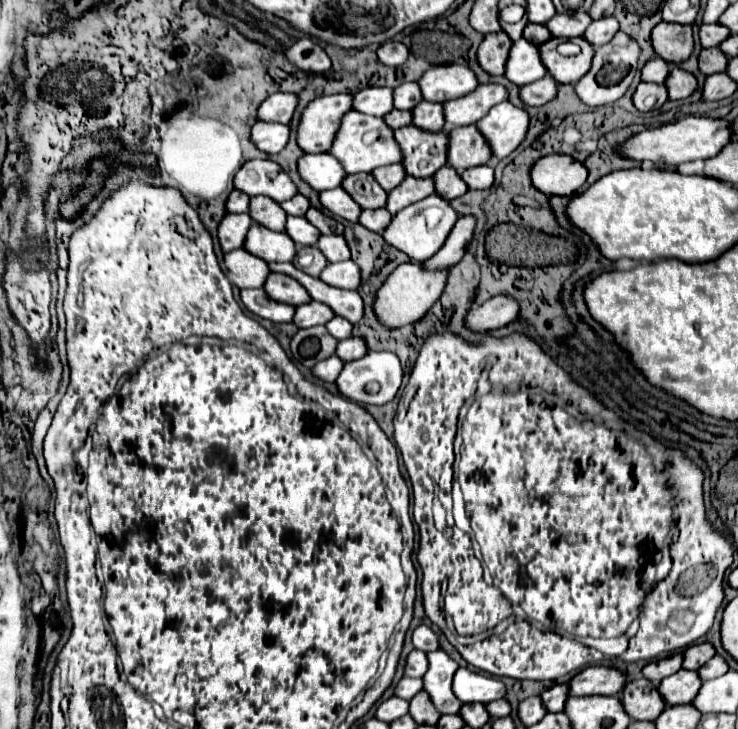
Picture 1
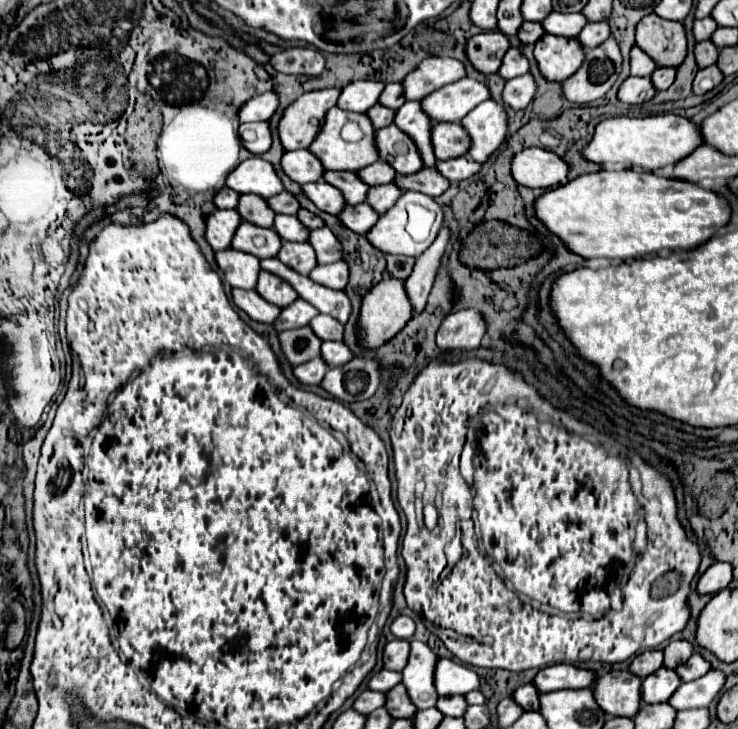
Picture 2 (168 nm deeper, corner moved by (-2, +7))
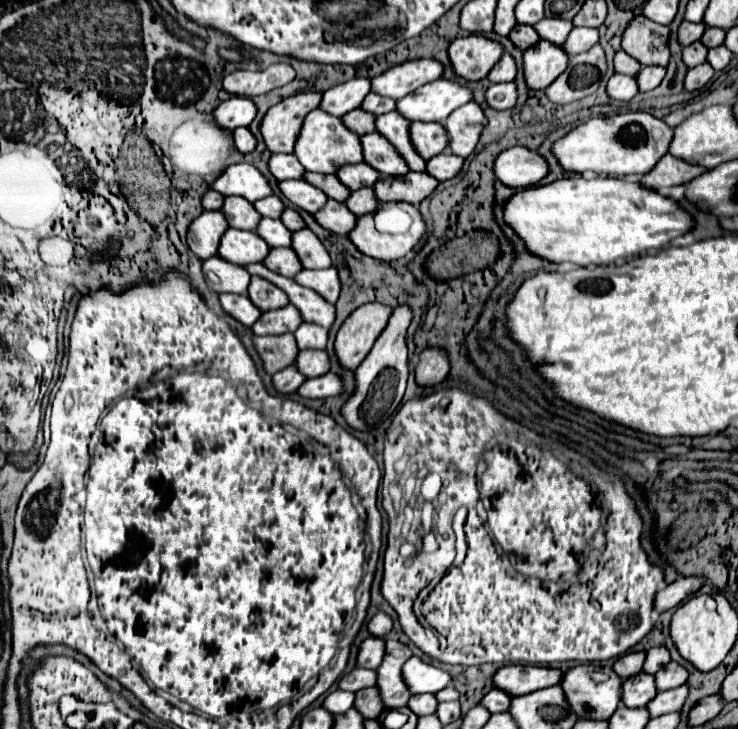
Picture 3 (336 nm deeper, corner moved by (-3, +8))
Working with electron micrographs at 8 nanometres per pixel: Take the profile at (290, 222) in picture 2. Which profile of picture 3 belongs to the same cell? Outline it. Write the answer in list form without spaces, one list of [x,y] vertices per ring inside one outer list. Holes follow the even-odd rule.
[[[263,218],[255,232],[259,234],[259,238],[263,238],[269,248],[279,248],[279,246],[291,246],[291,232],[279,222],[279,220],[269,220]]]

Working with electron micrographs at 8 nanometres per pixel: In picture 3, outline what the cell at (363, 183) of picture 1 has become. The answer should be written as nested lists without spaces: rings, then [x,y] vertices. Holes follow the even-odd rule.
[[[305,172],[303,180],[317,186],[319,190],[323,190],[327,194],[327,198],[333,198],[337,202],[345,202],[345,196],[349,196],[349,188],[345,188],[333,174],[321,176],[321,174],[315,174],[315,172]]]

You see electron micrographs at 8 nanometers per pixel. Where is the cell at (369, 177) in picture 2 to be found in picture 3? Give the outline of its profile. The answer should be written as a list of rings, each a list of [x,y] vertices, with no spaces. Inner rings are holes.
[[[359,162],[359,164],[339,166],[335,176],[349,190],[357,190],[357,188],[363,188],[363,186],[373,186],[379,178],[379,172],[373,172],[373,168],[369,168],[365,162]]]

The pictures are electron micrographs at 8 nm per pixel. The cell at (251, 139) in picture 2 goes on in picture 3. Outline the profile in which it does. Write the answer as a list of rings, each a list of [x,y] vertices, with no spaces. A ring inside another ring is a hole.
[[[237,128],[237,130],[233,132],[233,140],[235,140],[235,148],[237,148],[241,154],[253,152],[253,150],[255,150],[255,144],[257,144],[255,136],[253,136],[247,128]]]

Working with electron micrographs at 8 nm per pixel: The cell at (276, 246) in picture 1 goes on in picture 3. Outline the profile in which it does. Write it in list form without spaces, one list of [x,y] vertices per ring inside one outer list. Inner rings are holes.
[[[235,228],[225,230],[225,234],[221,236],[219,250],[217,250],[219,258],[231,264],[239,264],[239,266],[263,262],[267,252],[269,252],[269,246],[255,232],[245,232],[245,230],[235,230]]]

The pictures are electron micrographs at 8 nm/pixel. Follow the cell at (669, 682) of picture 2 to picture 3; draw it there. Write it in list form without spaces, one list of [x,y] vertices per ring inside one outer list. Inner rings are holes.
[[[637,674],[637,676],[631,676],[623,682],[621,686],[621,702],[627,706],[627,708],[645,708],[645,704],[657,694],[657,688],[655,688],[655,678],[649,676],[649,674]]]

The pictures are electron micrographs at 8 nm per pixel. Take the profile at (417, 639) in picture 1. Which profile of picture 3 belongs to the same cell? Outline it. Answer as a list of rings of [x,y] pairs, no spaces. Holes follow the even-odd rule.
[[[377,612],[377,614],[367,622],[369,634],[371,634],[371,636],[377,636],[377,638],[383,638],[383,636],[391,630],[391,626],[393,626],[393,620],[391,620],[387,614],[383,614],[383,612]]]

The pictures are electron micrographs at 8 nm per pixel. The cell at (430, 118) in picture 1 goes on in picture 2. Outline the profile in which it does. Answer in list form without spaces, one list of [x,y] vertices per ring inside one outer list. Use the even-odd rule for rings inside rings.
[[[406,101],[396,111],[394,123],[416,141],[416,147],[420,149],[420,155],[424,157],[424,167],[434,167],[438,163],[438,159],[434,157],[434,149],[432,149],[434,121],[430,115],[426,115],[426,111],[422,109],[422,103],[420,101]]]

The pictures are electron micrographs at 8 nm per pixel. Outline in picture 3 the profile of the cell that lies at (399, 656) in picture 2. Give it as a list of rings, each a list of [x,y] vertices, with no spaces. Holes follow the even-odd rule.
[[[365,638],[359,646],[359,654],[357,654],[357,666],[359,668],[371,668],[375,670],[377,664],[381,664],[381,656],[383,656],[383,640],[381,638]]]

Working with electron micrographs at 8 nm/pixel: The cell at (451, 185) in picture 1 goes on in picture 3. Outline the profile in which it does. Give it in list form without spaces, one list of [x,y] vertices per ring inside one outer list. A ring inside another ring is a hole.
[[[407,172],[405,176],[381,176],[373,190],[379,202],[409,202],[417,206],[437,188],[427,172]]]

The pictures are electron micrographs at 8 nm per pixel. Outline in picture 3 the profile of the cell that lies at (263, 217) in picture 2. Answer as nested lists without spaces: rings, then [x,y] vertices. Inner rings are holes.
[[[227,196],[221,206],[221,212],[223,212],[227,224],[237,230],[255,230],[257,220],[261,220],[261,216],[257,216],[253,204],[249,204],[247,200],[241,200],[239,196]]]

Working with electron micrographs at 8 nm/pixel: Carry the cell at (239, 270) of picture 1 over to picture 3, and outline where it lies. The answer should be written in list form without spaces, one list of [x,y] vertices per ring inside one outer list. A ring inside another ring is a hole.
[[[213,256],[203,262],[203,274],[209,287],[220,293],[245,294],[249,286],[249,272],[243,266],[229,264],[219,256]]]

